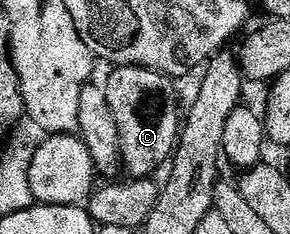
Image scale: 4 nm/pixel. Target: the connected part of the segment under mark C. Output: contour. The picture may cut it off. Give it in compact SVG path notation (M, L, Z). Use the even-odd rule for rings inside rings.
M123 65L114 68L112 72L103 88L111 115L119 127L124 172L133 179L152 178L153 172L172 158L183 125L183 109L177 106L174 78L138 65Z

